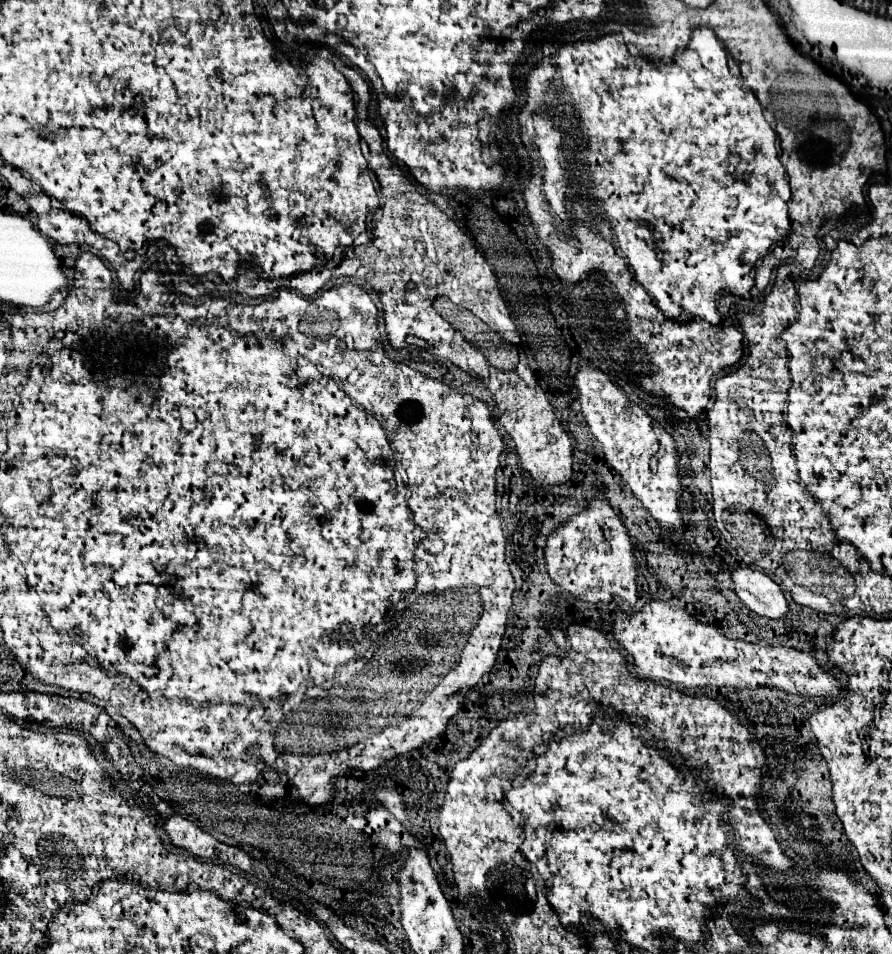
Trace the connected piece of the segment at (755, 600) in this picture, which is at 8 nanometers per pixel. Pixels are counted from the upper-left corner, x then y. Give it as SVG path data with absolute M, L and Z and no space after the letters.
M750 566L732 570L732 584L738 598L758 616L780 618L788 612L788 602L780 586L762 570Z

